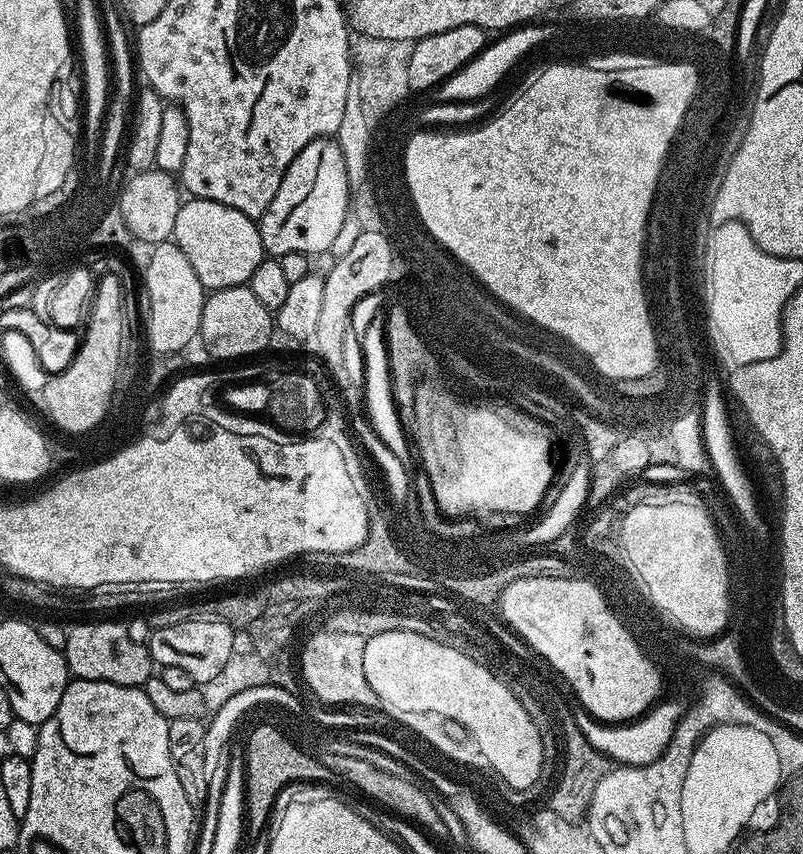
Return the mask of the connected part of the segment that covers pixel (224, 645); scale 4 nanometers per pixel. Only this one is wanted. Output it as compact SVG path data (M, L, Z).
M191 618L178 622L177 625L168 626L166 629L151 629L152 637L146 640L146 647L153 661L160 666L178 666L187 670L190 678L196 680L197 685L204 685L219 677L222 674L226 662L230 661L234 646L234 629L225 621L213 618Z

